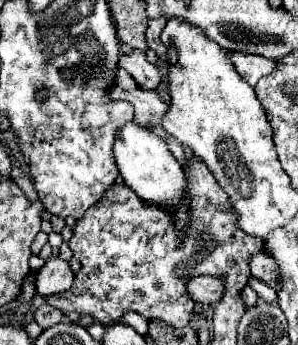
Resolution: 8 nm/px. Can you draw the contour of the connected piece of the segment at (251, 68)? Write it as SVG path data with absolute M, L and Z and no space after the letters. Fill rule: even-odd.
M242 54L242 56L230 56L230 60L236 66L238 74L250 86L256 86L256 82L262 76L266 76L266 74L270 74L270 72L276 70L276 62L274 60L266 60L262 56L246 56L246 54Z

